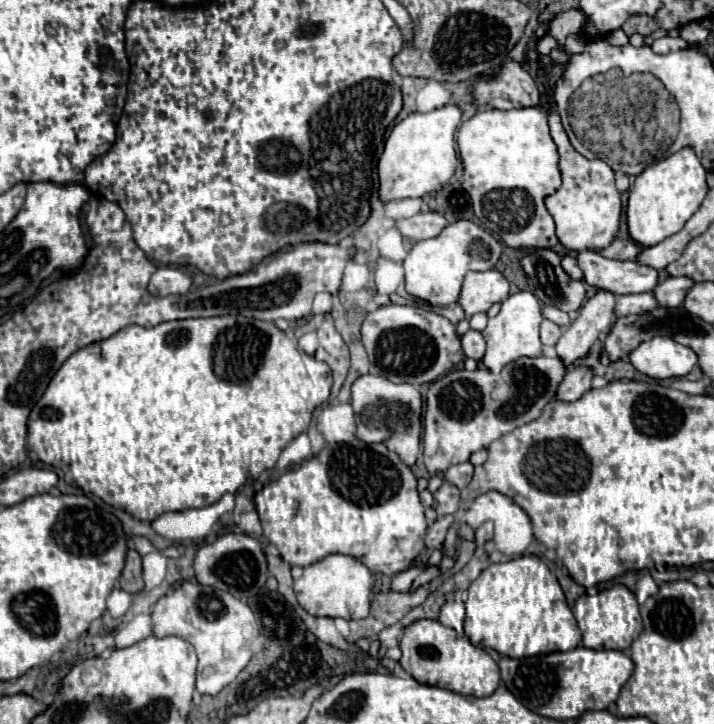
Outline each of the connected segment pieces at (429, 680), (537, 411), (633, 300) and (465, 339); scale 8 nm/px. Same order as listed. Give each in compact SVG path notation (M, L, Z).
M416 620L404 628L400 640L400 666L420 680L420 684L448 688L452 692L468 694L468 696L490 696L500 684L498 664L486 654L482 648L474 646L466 638L458 638L456 630L446 628L438 620Z
M538 356L538 358L518 358L504 366L500 374L492 374L488 368L480 366L474 372L452 370L440 380L432 382L426 394L426 414L424 414L424 464L432 476L444 474L450 466L462 464L476 450L488 448L502 434L520 428L542 414L542 408L556 396L556 390L566 374L564 362L556 356Z
M652 292L646 294L628 294L628 296L618 296L618 304L616 304L616 314L618 316L626 316L626 314L640 314L640 312L648 312L658 308L658 300Z
M468 330L462 336L462 348L464 348L464 354L468 358L474 358L476 362L480 362L484 352L486 352L486 342L478 330Z

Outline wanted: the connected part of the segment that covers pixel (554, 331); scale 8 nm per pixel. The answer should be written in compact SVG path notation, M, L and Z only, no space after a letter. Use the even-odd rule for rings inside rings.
M544 320L544 324L540 326L540 338L544 346L554 346L562 336L562 328L558 324L552 324L550 320Z

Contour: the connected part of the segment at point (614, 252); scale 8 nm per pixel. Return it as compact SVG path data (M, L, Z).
M616 238L608 248L600 250L600 254L606 258L614 258L614 260L636 260L642 254L642 250L644 248L632 240L626 242L626 240Z

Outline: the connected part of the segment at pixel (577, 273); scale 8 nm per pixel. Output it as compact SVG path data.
M564 256L564 258L562 258L562 268L564 268L564 272L566 272L572 280L582 280L582 270L578 268L574 256Z

